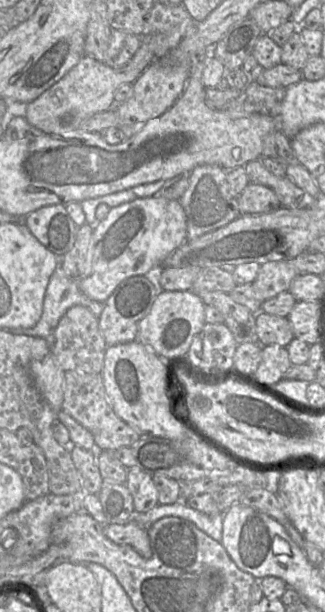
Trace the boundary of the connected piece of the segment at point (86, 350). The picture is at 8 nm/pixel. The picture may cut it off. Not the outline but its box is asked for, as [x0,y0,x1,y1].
[51,305,107,374]

